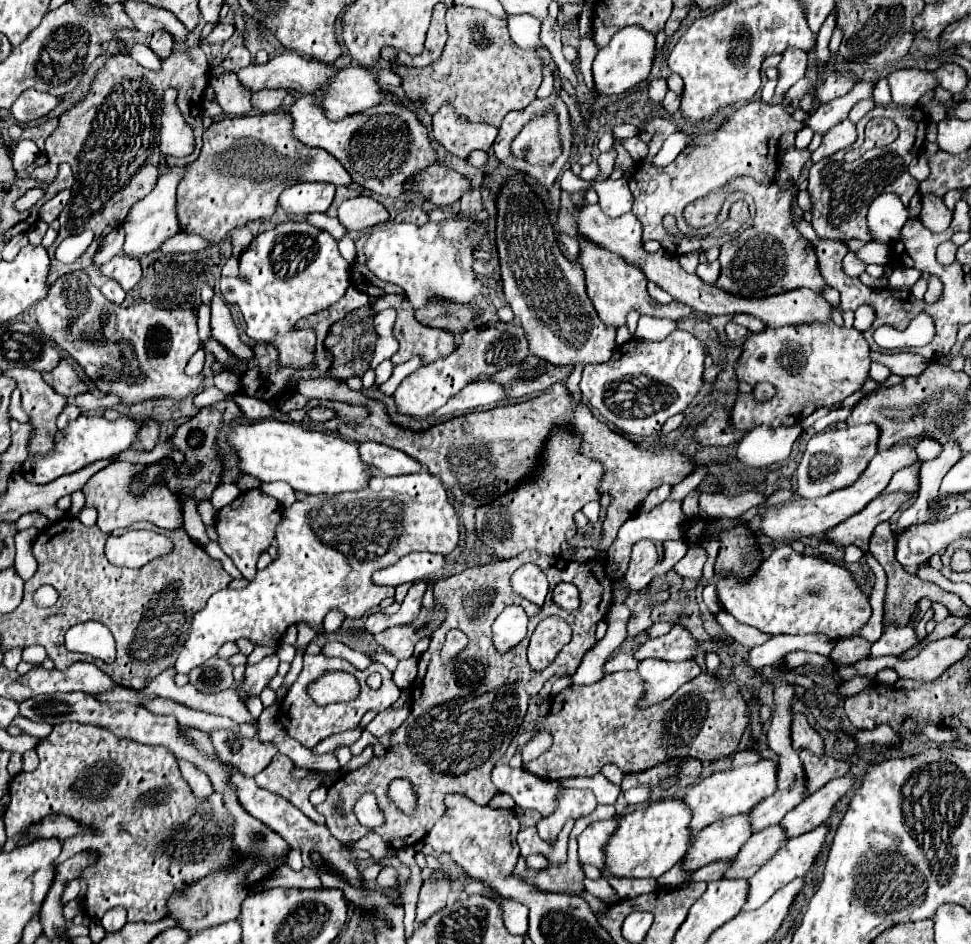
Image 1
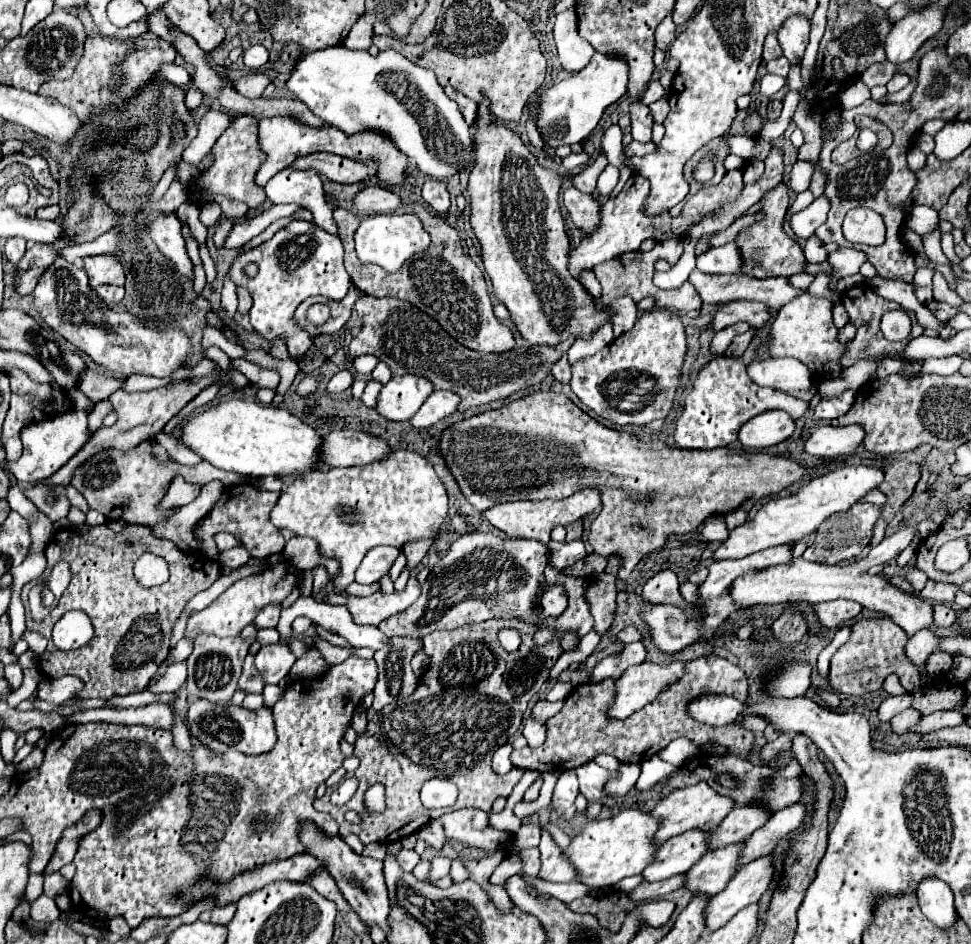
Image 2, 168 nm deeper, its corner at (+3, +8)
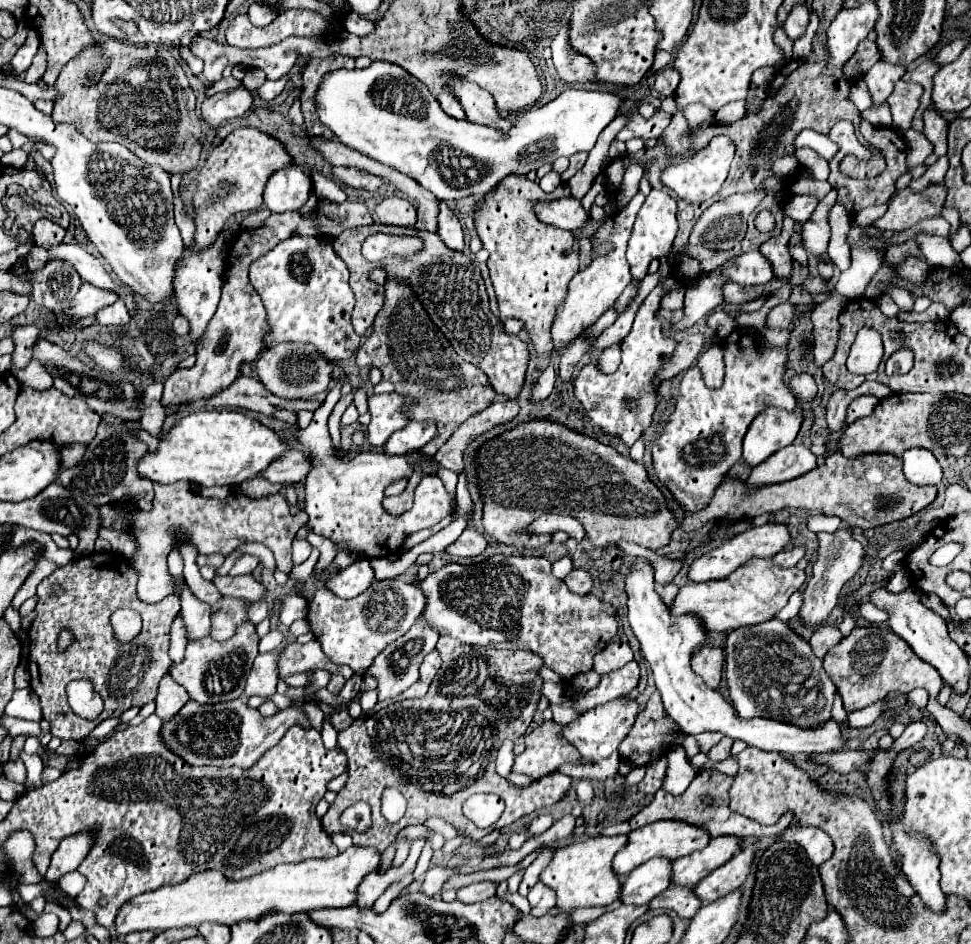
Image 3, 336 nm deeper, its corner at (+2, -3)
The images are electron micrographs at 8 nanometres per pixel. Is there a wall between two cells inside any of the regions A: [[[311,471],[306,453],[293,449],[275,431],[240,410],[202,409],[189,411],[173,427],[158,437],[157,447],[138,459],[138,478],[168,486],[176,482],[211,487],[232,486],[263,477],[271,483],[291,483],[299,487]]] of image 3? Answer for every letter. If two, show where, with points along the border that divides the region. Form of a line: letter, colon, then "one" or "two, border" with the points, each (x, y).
A: two, border (292, 448), (284, 450), (258, 476)

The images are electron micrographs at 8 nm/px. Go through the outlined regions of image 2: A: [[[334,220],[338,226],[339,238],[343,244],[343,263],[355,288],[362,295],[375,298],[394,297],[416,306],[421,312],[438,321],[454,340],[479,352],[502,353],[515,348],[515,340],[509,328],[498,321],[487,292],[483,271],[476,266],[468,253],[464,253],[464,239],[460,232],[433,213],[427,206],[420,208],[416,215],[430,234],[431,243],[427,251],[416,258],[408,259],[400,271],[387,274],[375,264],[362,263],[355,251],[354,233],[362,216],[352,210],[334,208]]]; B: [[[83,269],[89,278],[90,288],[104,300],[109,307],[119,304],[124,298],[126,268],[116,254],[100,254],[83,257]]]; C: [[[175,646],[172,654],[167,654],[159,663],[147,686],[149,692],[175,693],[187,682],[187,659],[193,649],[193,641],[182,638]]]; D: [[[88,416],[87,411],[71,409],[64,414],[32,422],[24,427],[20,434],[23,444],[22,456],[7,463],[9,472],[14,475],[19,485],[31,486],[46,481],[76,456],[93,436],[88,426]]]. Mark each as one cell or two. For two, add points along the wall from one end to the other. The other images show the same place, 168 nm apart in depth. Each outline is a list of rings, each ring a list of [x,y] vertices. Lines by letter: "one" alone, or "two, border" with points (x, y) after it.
A: one
B: two, border (123, 286), (100, 283), (95, 289)
C: two, border (186, 661), (174, 663), (148, 688)
D: one

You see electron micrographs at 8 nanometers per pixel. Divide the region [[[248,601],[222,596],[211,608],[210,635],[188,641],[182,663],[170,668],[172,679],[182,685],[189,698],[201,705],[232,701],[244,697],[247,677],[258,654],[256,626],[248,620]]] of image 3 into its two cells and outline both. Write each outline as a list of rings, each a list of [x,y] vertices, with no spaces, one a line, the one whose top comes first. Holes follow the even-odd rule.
[[[222,596],[211,608],[211,638],[220,642],[231,638],[237,626],[248,621],[247,608],[248,601]]]
[[[248,620],[238,625],[233,636],[226,641],[214,640],[210,635],[188,641],[183,662],[170,668],[171,677],[187,690],[190,700],[201,705],[240,699],[244,697],[247,677],[258,654],[259,639],[255,624]]]

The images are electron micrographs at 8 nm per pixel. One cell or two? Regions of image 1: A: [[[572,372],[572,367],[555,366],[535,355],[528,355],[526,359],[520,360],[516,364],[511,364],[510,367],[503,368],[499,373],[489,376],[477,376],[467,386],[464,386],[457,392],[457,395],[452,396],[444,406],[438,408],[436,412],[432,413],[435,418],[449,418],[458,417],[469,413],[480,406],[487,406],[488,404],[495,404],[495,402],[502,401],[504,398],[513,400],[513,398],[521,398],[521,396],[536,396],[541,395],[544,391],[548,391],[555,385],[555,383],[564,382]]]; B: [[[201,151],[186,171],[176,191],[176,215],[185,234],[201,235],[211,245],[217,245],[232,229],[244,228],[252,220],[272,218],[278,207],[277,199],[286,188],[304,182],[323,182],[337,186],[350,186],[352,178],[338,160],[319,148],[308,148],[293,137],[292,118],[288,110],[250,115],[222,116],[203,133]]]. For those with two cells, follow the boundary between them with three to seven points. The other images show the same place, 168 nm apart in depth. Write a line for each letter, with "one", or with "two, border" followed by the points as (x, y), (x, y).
A: two, border (471, 381), (475, 382), (488, 378), (502, 384), (506, 397)
B: one

